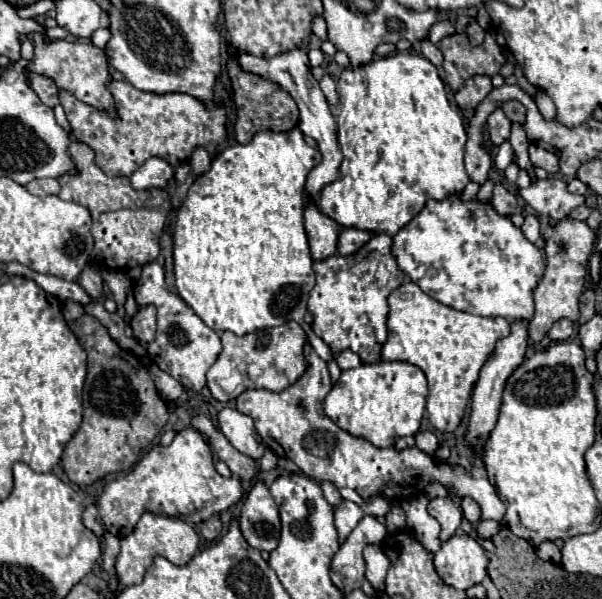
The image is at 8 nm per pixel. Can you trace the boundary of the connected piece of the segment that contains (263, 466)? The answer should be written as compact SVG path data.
M266 449L263 457L259 460L260 472L268 471L275 468L278 464L279 457L271 449Z

